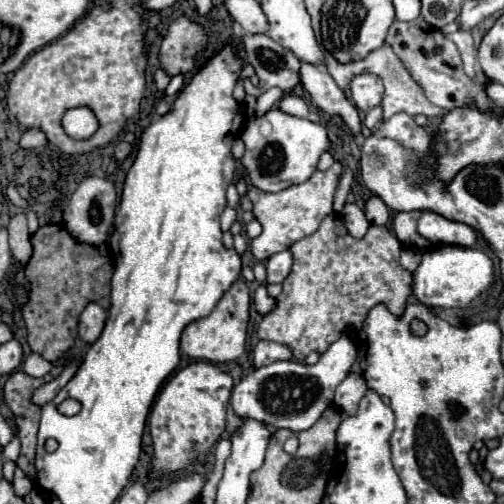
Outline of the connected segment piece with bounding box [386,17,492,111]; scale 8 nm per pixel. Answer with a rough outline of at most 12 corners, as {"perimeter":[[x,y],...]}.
{"perimeter":[[422,17],[394,21],[386,43],[426,99],[450,111],[492,107],[456,45]]}

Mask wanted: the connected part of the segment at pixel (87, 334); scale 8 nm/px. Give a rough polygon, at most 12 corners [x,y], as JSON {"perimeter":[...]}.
{"perimeter":[[90,303],[80,315],[80,339],[94,343],[104,329],[106,311]]}

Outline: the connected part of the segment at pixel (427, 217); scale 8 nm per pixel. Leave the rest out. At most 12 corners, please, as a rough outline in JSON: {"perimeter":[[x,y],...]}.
{"perimeter":[[424,211],[418,231],[446,245],[472,247],[476,231],[434,211]]}

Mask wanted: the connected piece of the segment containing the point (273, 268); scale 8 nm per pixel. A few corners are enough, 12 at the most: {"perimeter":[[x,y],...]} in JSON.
{"perimeter":[[288,249],[266,261],[268,283],[282,283],[292,267]]}

